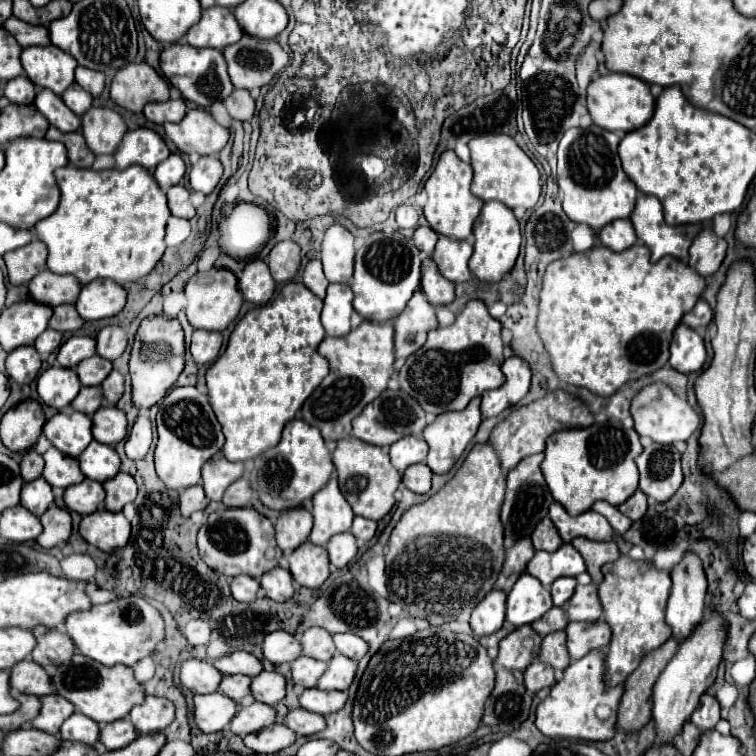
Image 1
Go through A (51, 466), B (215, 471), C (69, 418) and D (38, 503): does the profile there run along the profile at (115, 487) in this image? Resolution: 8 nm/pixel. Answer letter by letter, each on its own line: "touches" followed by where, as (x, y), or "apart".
A: apart
B: apart
C: apart
D: apart

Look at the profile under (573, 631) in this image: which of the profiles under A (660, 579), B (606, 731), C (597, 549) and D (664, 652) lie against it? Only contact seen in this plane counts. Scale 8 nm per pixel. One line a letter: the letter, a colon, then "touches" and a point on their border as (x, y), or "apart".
A: touches (610, 632)
B: touches (588, 652)
C: apart
D: apart

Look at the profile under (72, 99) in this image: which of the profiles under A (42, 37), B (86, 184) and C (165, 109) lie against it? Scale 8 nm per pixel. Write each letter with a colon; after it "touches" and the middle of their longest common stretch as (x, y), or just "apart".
A: apart
B: apart
C: apart

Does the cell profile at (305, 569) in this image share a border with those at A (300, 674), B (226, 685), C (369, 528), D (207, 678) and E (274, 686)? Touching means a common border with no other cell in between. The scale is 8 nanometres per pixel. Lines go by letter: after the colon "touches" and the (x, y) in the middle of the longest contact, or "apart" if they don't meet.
A: apart
B: apart
C: apart
D: apart
E: apart

